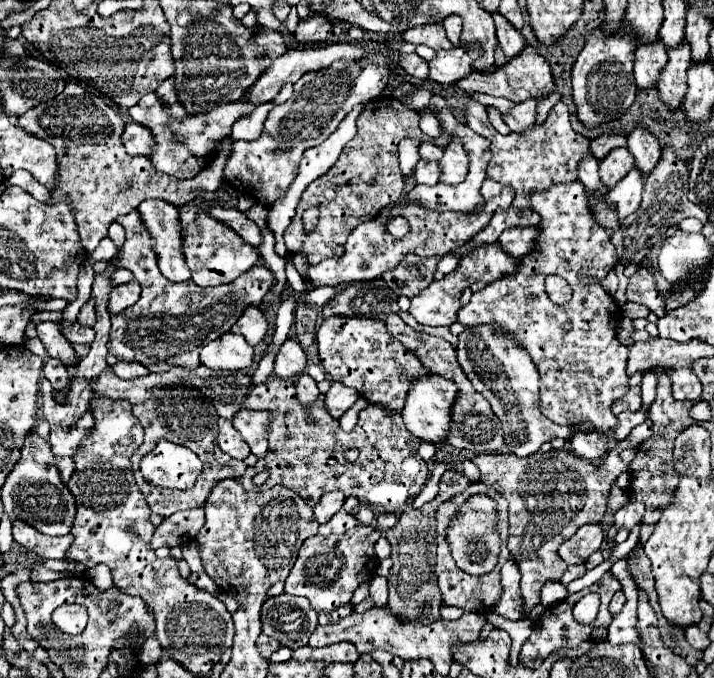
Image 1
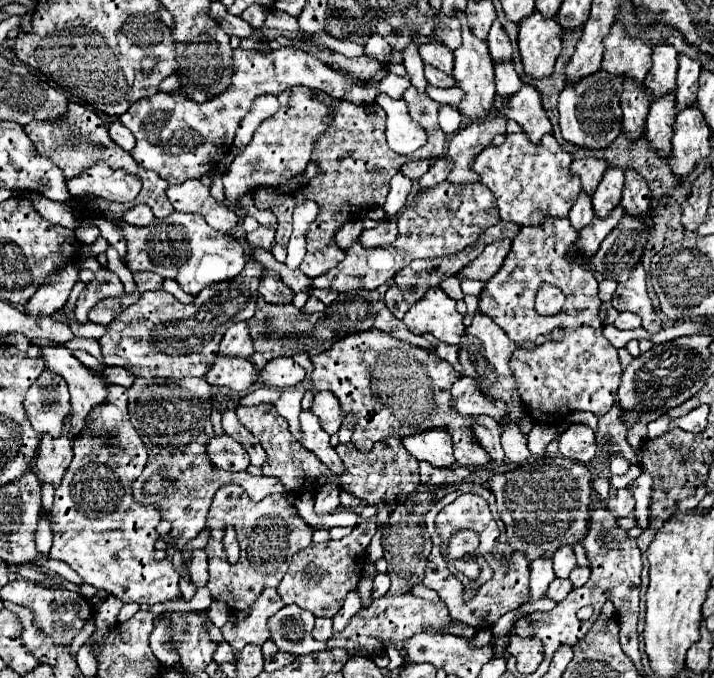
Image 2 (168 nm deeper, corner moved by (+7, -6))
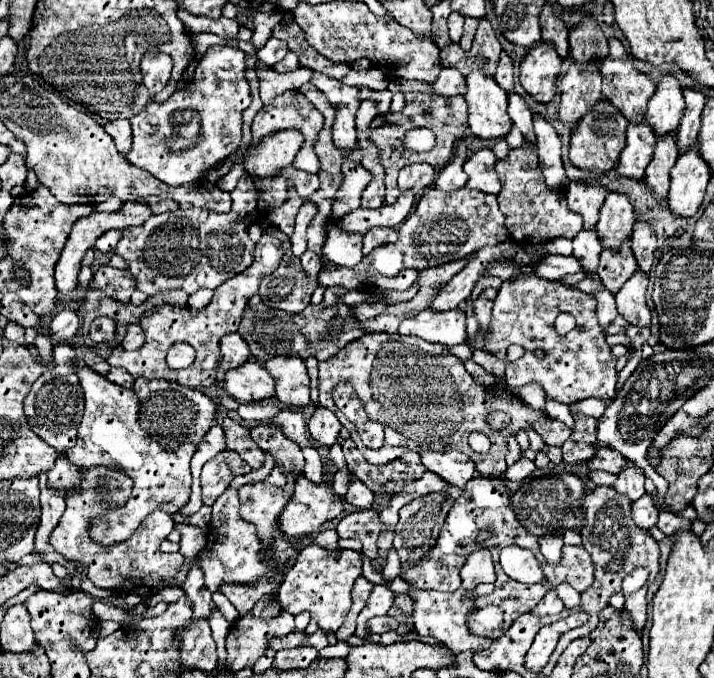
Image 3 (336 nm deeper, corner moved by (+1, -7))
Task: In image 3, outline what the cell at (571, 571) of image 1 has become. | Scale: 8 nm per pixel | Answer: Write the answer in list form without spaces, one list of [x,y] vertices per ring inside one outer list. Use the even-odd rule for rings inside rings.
[[[553,590],[547,592],[547,596],[531,610],[531,614],[535,616],[551,616],[551,614],[559,614],[563,610],[563,602],[557,598],[557,594]]]

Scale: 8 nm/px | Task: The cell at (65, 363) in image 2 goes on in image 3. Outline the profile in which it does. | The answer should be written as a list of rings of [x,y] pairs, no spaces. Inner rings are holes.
[[[79,368],[79,380],[81,380],[81,388],[85,392],[85,414],[83,420],[79,424],[79,434],[77,434],[77,444],[67,450],[67,458],[71,464],[79,466],[79,468],[91,468],[91,466],[105,466],[105,468],[113,468],[113,470],[121,470],[125,472],[131,480],[133,480],[133,492],[127,500],[127,504],[121,510],[109,510],[107,514],[95,516],[93,524],[89,526],[89,536],[95,544],[101,546],[109,546],[109,544],[117,544],[121,540],[127,540],[137,528],[139,524],[145,520],[147,514],[151,514],[153,510],[163,510],[167,514],[179,512],[191,496],[191,472],[189,472],[189,462],[193,458],[193,454],[197,452],[197,444],[193,442],[185,442],[177,448],[161,448],[161,444],[149,436],[141,426],[139,426],[139,398],[133,390],[121,388],[117,384],[111,384],[105,376],[93,372],[91,368]]]

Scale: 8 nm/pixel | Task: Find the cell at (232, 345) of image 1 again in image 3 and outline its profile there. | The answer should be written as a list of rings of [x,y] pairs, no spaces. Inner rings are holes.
[[[245,362],[225,376],[225,390],[237,402],[257,402],[275,396],[275,380],[257,362]]]

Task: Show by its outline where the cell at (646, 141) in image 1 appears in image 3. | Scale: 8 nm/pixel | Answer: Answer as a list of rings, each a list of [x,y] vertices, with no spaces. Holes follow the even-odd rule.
[[[639,216],[639,220],[635,222],[633,236],[631,236],[631,248],[633,248],[633,256],[637,260],[639,270],[649,272],[653,264],[653,252],[657,248],[657,238],[653,230],[649,230],[649,224],[643,220],[643,216]]]

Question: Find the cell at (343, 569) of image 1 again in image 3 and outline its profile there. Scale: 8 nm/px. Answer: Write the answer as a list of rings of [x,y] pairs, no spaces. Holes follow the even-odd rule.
[[[309,544],[301,550],[297,564],[285,574],[277,598],[283,610],[297,616],[307,610],[311,618],[325,632],[337,632],[351,608],[351,586],[361,576],[361,556],[353,550],[329,552],[317,544]]]

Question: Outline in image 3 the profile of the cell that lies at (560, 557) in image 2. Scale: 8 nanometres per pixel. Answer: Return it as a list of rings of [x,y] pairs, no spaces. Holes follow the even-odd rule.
[[[561,584],[561,586],[555,586],[553,588],[555,592],[557,592],[557,596],[563,600],[563,604],[565,604],[565,608],[577,608],[579,606],[579,592],[575,590],[575,588],[571,588],[569,584]]]

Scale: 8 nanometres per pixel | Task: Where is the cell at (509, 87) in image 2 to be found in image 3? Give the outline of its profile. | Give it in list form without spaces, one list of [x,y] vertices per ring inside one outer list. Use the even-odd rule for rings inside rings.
[[[509,94],[509,116],[513,124],[521,130],[527,144],[535,144],[535,132],[533,132],[533,116],[525,104],[525,100],[517,94]]]

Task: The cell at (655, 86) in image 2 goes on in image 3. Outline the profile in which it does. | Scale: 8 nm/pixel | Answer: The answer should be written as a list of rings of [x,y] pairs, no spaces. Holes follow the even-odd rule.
[[[665,74],[657,86],[657,92],[649,100],[645,122],[653,128],[657,136],[665,136],[665,132],[675,132],[679,128],[683,110],[685,110],[683,92],[675,76]]]

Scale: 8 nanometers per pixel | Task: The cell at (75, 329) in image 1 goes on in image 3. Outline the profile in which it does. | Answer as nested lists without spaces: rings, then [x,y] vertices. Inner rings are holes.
[[[63,310],[63,312],[57,312],[51,320],[51,338],[55,342],[61,342],[61,340],[71,340],[75,334],[77,334],[77,328],[79,328],[79,316],[73,312],[73,310]]]

